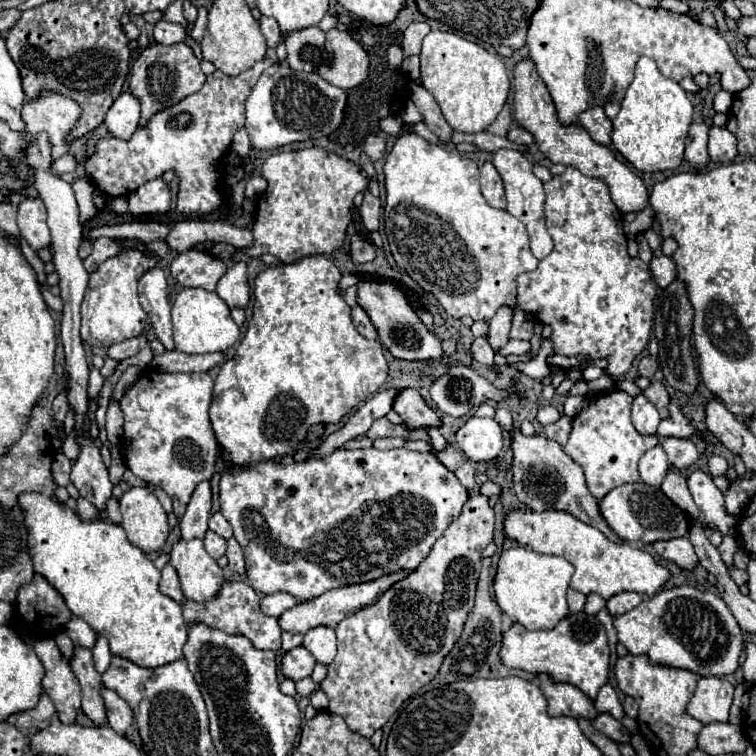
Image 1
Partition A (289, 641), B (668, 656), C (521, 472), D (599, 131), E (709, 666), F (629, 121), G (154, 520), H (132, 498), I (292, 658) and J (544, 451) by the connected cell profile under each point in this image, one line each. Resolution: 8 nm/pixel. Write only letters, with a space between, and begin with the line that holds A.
A
B E
C J
D
F
G H
I

